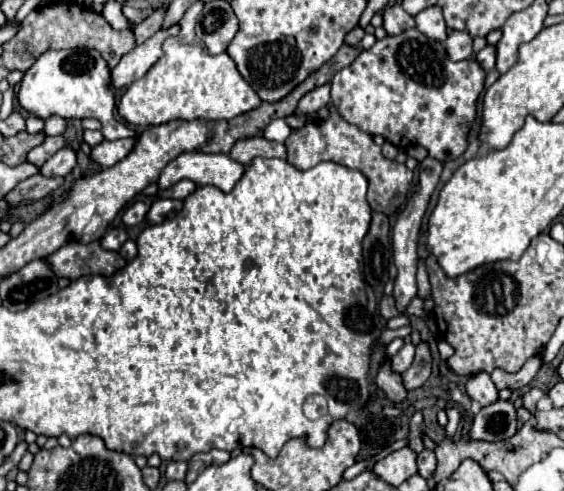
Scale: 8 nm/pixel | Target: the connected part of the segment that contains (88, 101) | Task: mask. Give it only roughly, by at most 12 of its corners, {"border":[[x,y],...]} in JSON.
{"border":[[47,50],[25,72],[19,106],[47,120],[115,122],[107,62],[97,50]]}

